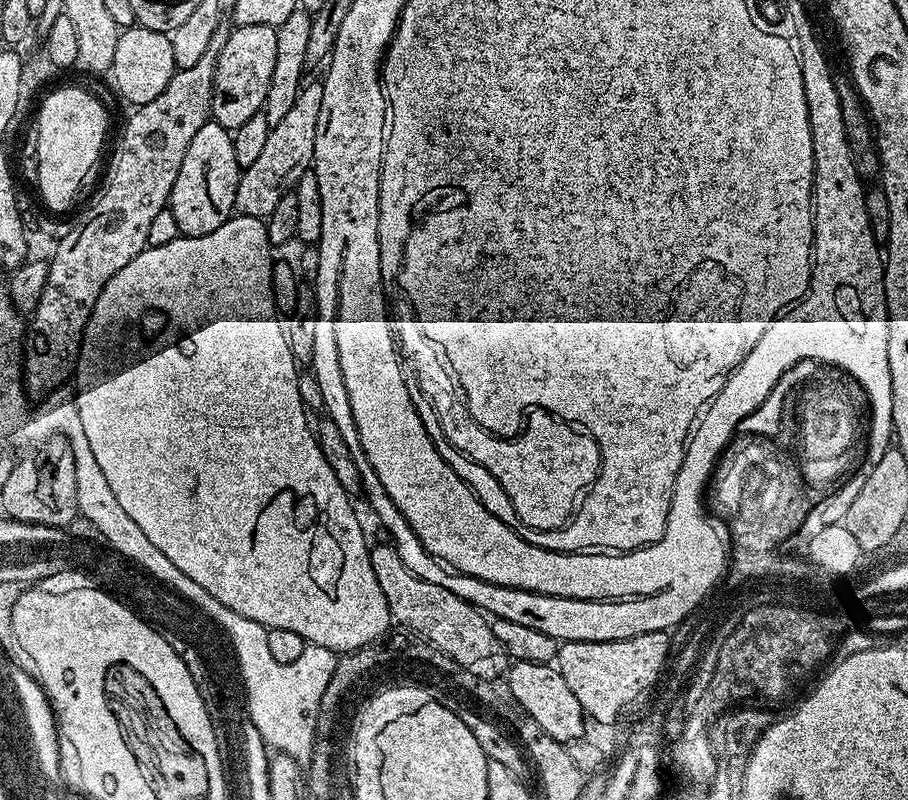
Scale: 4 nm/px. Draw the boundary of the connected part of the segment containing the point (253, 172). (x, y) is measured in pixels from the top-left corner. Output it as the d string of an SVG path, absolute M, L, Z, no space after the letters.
M320 80L309 82L301 87L289 113L280 122L271 125L258 159L241 171L238 187L235 190L234 210L237 215L267 219L278 206L280 197L291 191L302 174L311 169L314 143L319 136L318 117L324 84Z

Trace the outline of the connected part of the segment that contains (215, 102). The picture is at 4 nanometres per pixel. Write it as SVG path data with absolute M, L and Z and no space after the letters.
M236 26L232 28L214 70L211 119L223 128L235 130L259 113L266 102L266 90L274 74L274 57L278 54L276 29L270 26Z

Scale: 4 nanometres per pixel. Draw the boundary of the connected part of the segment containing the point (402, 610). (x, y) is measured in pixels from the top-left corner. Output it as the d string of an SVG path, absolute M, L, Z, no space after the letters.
M383 543L371 549L370 566L374 566L374 578L378 578L382 594L386 594L393 621L397 625L400 623L401 629L419 636L453 659L461 673L469 672L469 677L478 680L499 681L499 676L501 679L510 667L510 657L502 642L494 638L489 617L473 604L462 602L458 594L450 594L446 586L422 582L418 574L402 566L402 558L398 558L391 543Z

